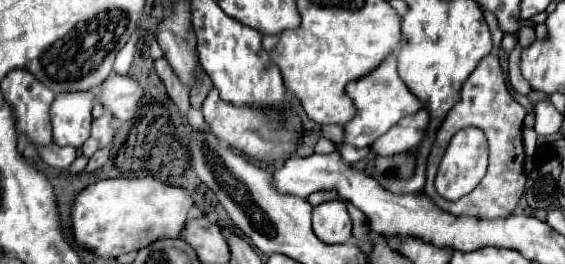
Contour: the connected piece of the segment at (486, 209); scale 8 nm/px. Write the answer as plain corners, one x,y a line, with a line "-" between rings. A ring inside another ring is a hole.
487,55
475,71
467,77
467,81
461,85
459,91
459,101
453,105
453,109
447,113
443,125
437,129
429,159
427,159
427,181
423,191
437,201
441,209
447,209
447,213
459,215
469,215
469,217
509,217
513,209
519,203
519,197
525,189
525,173
523,173
523,161
525,161
525,151
523,151
523,139
521,139
521,127
525,119
525,109
511,97
511,93
505,87
503,73
499,67
499,59
495,55
-
465,127
479,127
485,137
487,137
487,149
489,149
489,171
483,177
483,183
475,187
469,195
461,197
459,201
447,201
435,191
435,173
439,169
439,163
443,159
443,153
451,141
451,137
465,129

